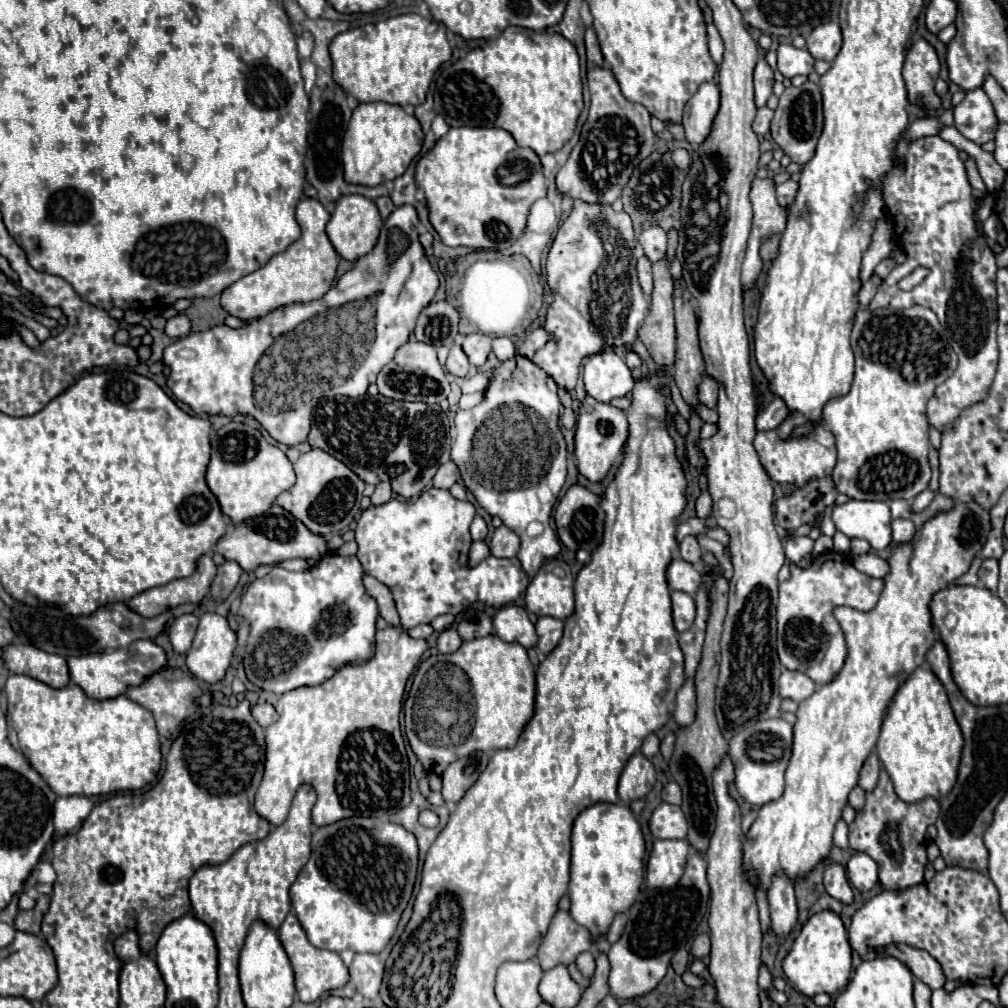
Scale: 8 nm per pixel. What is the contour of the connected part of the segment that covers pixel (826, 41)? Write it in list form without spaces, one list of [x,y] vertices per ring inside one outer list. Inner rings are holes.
[[[824,23],[808,35],[808,51],[814,59],[832,61],[842,47],[842,33],[838,23]]]

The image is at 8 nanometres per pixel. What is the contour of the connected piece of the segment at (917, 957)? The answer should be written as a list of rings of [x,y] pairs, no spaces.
[[[902,943],[902,945],[888,945],[884,949],[878,949],[878,953],[884,953],[884,955],[904,961],[912,969],[912,973],[922,983],[926,983],[930,989],[942,989],[942,985],[946,983],[946,977],[944,977],[940,965],[924,949],[914,949],[914,947]]]

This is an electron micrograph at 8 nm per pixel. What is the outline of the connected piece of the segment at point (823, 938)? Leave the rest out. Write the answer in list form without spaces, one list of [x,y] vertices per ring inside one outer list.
[[[822,911],[812,915],[798,937],[794,939],[788,955],[782,961],[784,975],[796,985],[796,989],[806,995],[814,997],[818,993],[838,993],[850,981],[852,971],[852,949],[848,943],[848,933],[840,921],[840,917],[832,911]]]

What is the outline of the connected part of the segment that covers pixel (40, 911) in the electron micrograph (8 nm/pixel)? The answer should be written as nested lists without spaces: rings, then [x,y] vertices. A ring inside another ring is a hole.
[[[36,905],[34,909],[30,911],[20,911],[18,917],[16,917],[16,923],[14,927],[24,931],[24,933],[32,933],[32,935],[40,935],[40,923],[42,923],[42,917],[44,917],[44,905]]]

